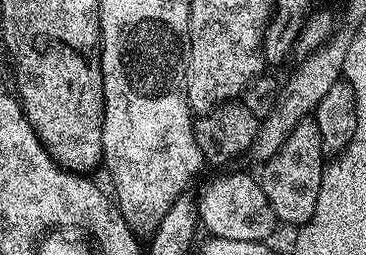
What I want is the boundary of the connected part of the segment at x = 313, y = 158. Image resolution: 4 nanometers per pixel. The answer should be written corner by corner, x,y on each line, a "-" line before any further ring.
312,119
296,123
296,127
284,139
280,151
269,157
261,166
260,180
272,211
284,226
301,227
309,223
312,215
318,211
320,183
324,180
324,150
318,125

